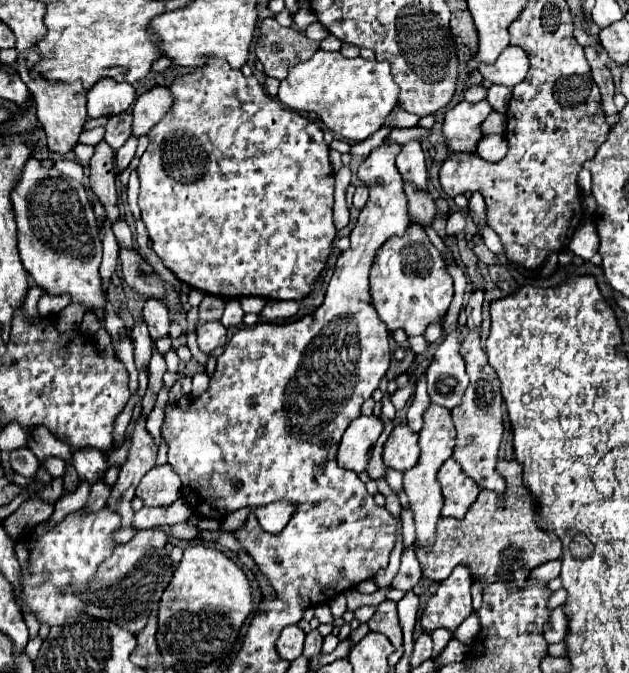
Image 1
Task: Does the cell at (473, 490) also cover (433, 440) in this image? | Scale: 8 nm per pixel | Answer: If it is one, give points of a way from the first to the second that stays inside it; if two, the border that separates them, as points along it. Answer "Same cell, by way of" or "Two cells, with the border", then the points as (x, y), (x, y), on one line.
Two cells, with the border (442, 518), (443, 494), (440, 483), (437, 481), (437, 473), (441, 465), (447, 459), (452, 458)

